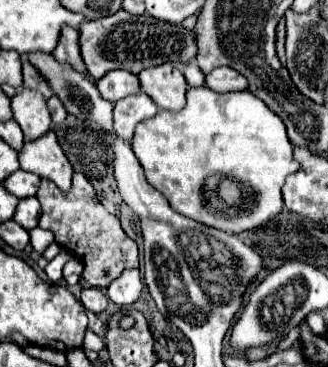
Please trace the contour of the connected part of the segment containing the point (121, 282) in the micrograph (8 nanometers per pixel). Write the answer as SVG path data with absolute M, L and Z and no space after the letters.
M128 269L108 287L108 297L118 307L130 307L140 297L140 291L142 291L142 281L138 269Z

